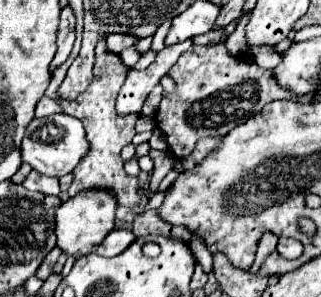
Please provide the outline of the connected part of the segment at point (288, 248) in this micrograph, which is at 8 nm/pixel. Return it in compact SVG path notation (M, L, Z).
M279 238L276 249L281 256L289 260L296 259L303 253L303 245L293 238Z

